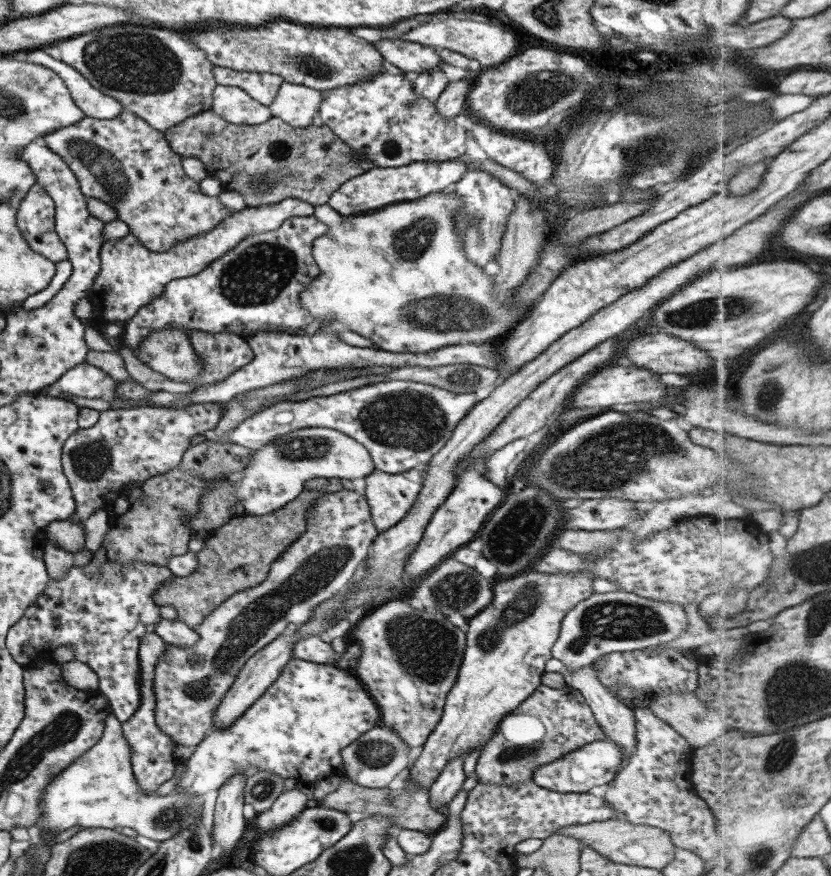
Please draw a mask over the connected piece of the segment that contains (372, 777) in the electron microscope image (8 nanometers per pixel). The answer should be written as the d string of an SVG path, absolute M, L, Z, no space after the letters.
M377 725L342 751L345 766L342 775L366 788L386 788L402 770L410 766L410 750L412 747L409 747L394 730Z

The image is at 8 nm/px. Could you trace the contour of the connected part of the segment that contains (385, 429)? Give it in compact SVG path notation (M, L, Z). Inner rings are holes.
M407 380L381 381L378 383L372 383L371 385L364 385L362 387L354 388L349 391L343 391L341 393L333 394L330 396L310 397L305 401L282 401L280 403L276 403L271 407L266 407L266 409L258 411L258 413L254 413L250 418L244 420L242 424L239 424L234 430L225 432L225 434L220 435L224 436L224 440L226 440L226 442L230 442L230 444L242 445L242 447L248 448L254 452L258 451L258 449L262 447L266 447L267 444L270 444L279 436L284 436L285 434L289 434L289 432L294 432L295 430L300 430L301 428L312 428L313 426L333 428L334 430L346 433L348 436L354 438L354 440L357 440L360 444L363 444L370 453L372 462L374 462L375 470L382 470L386 472L386 474L402 474L402 472L417 469L421 466L426 466L428 461L434 457L434 454L438 453L440 450L443 450L444 445L448 442L448 440L450 440L453 430L459 425L459 422L470 412L470 410L472 410L472 407L476 406L476 404L478 404L481 399L481 396L476 398L476 393L456 394L455 392L450 392L445 388L438 388L437 386L432 386L432 384L424 384L423 382Z

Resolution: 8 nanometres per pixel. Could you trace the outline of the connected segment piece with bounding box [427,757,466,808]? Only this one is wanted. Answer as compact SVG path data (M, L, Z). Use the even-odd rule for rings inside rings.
M464 757L453 758L438 775L438 778L431 784L428 792L429 804L433 808L450 804L450 801L457 796L462 788L462 783L466 780L464 775Z

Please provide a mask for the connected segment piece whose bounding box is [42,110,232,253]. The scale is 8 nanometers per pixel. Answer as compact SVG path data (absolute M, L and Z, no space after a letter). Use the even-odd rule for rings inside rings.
M127 110L114 120L85 117L77 124L42 135L42 140L54 154L64 159L77 178L83 196L97 198L114 208L117 218L127 224L128 232L132 233L148 251L154 253L170 251L177 242L214 230L232 213L218 197L206 196L198 182L187 176L183 169L183 156L173 151L164 132L152 128L142 118Z

